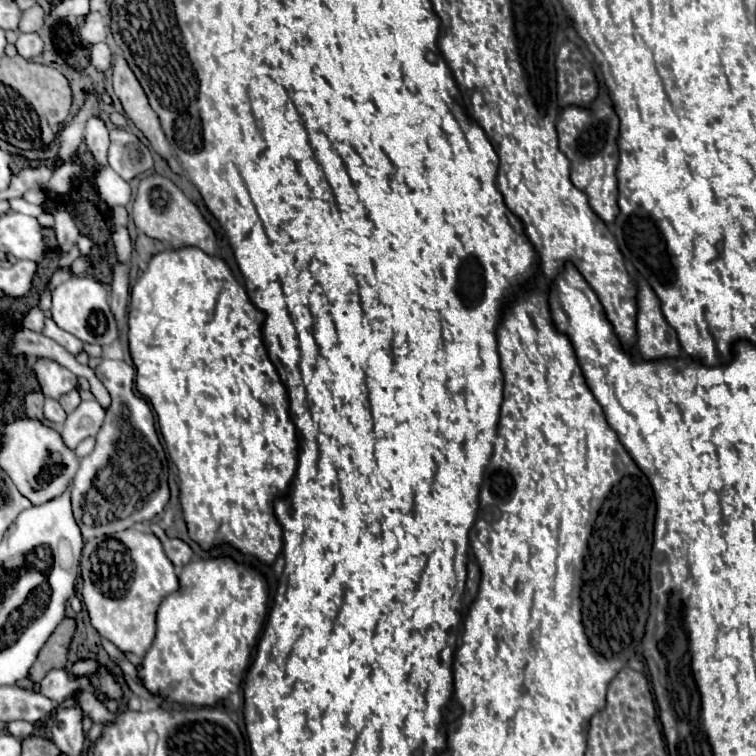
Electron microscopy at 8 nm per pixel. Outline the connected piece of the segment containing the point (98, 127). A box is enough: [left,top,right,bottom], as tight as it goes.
[85,116,109,166]

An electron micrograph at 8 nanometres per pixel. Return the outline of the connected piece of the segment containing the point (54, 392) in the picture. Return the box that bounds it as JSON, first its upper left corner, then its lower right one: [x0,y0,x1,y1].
[32,358,77,398]

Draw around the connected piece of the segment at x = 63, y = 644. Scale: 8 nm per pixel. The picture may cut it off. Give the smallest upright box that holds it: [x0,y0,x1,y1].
[29,618,75,682]

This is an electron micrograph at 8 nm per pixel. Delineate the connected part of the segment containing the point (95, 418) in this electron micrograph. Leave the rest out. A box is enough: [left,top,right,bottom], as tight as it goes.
[63,400,105,448]

